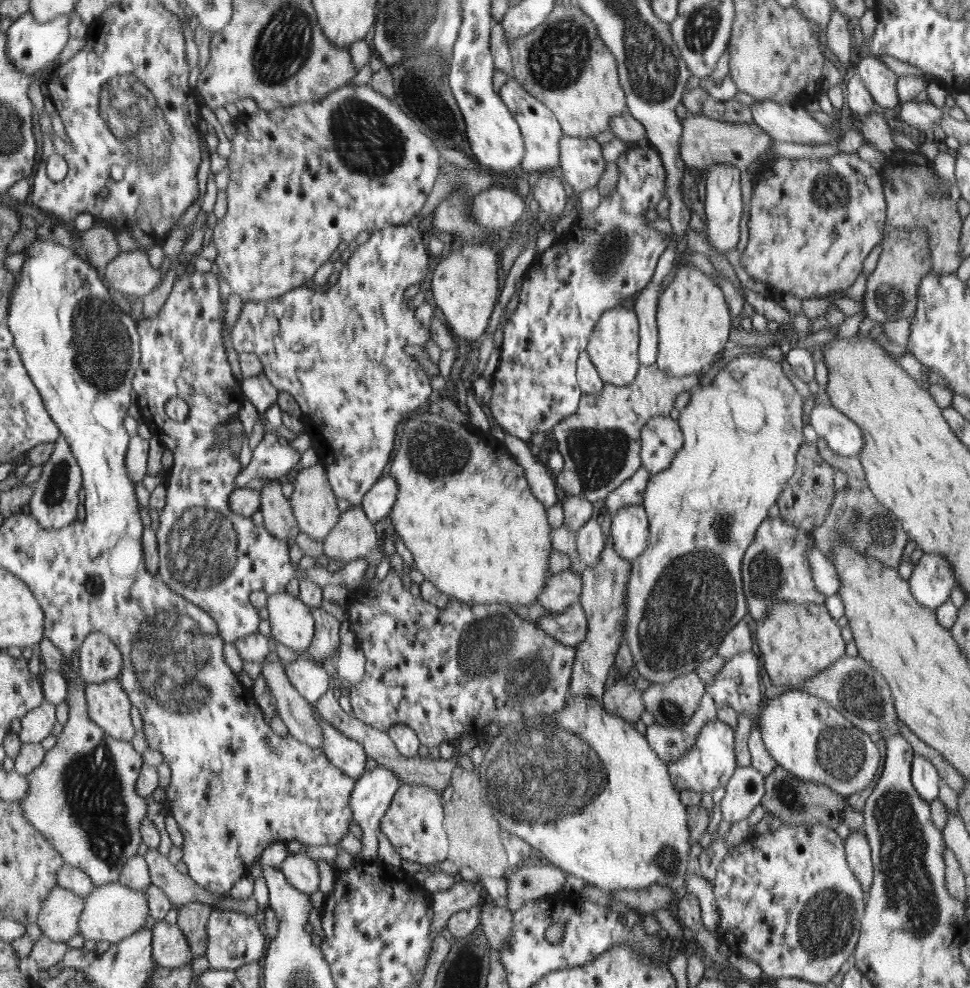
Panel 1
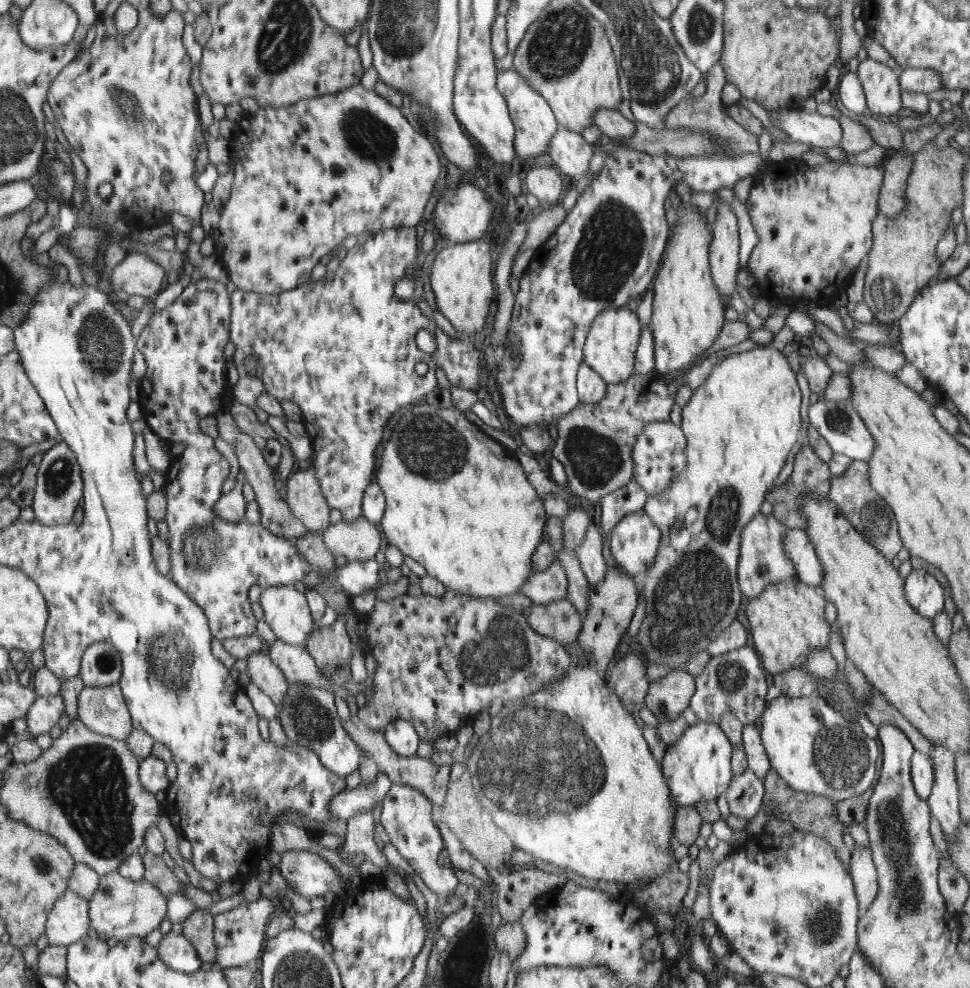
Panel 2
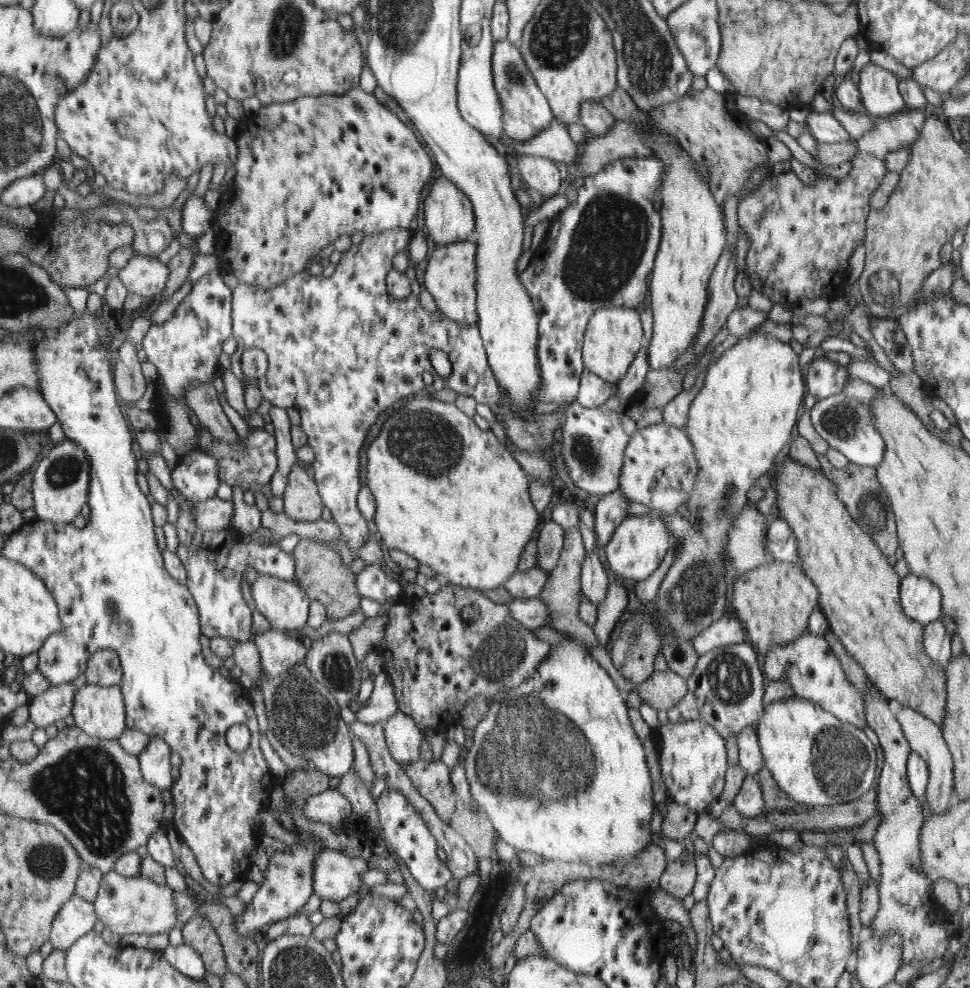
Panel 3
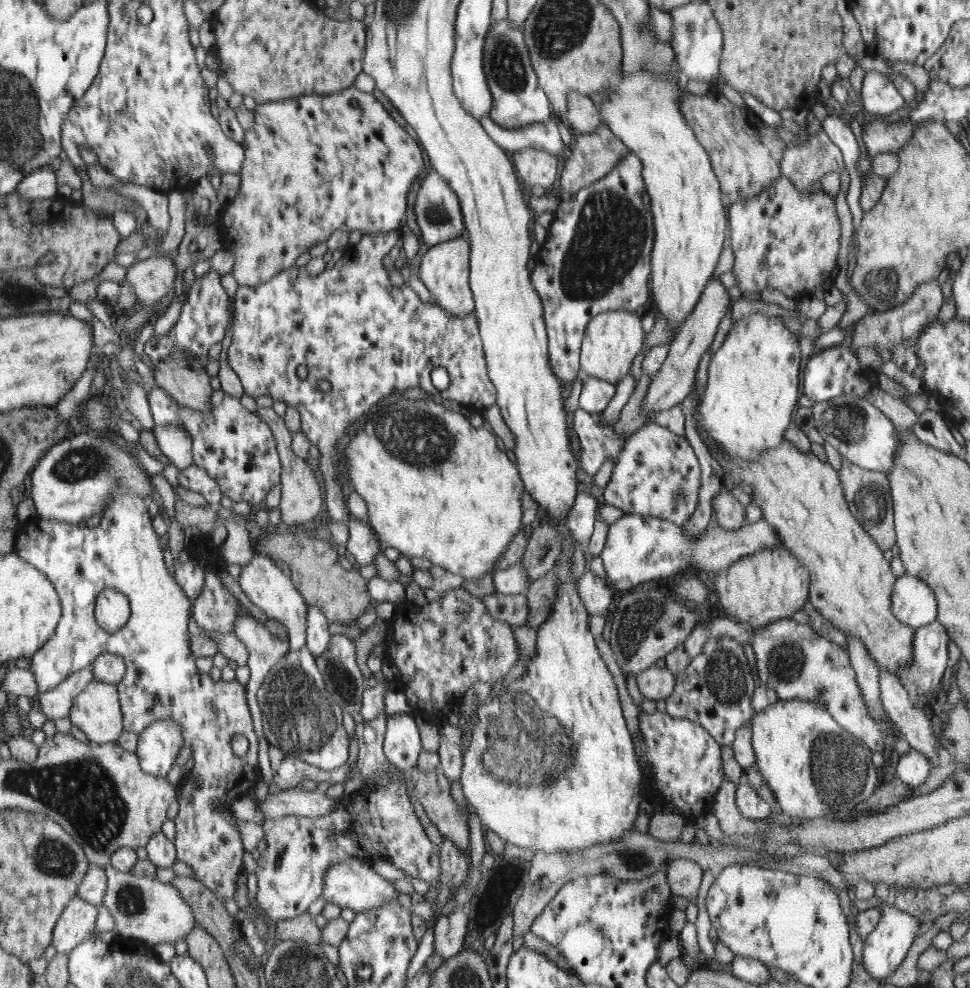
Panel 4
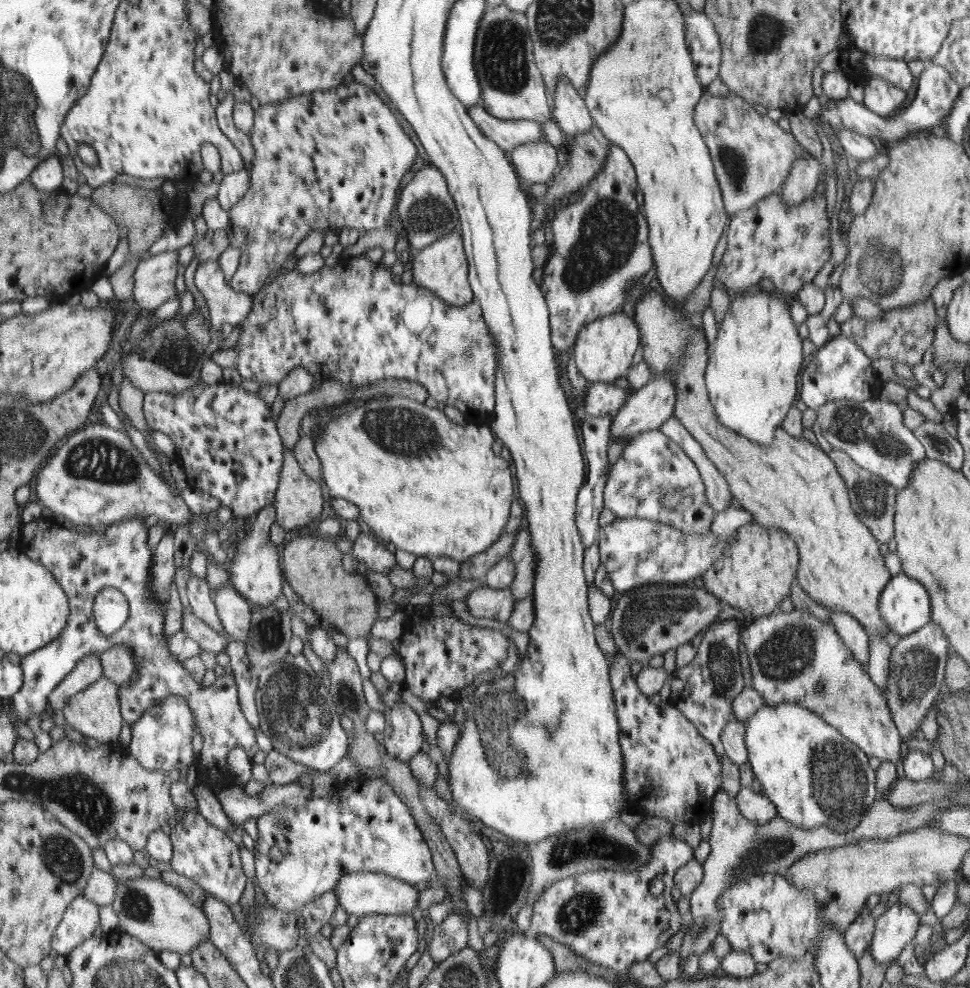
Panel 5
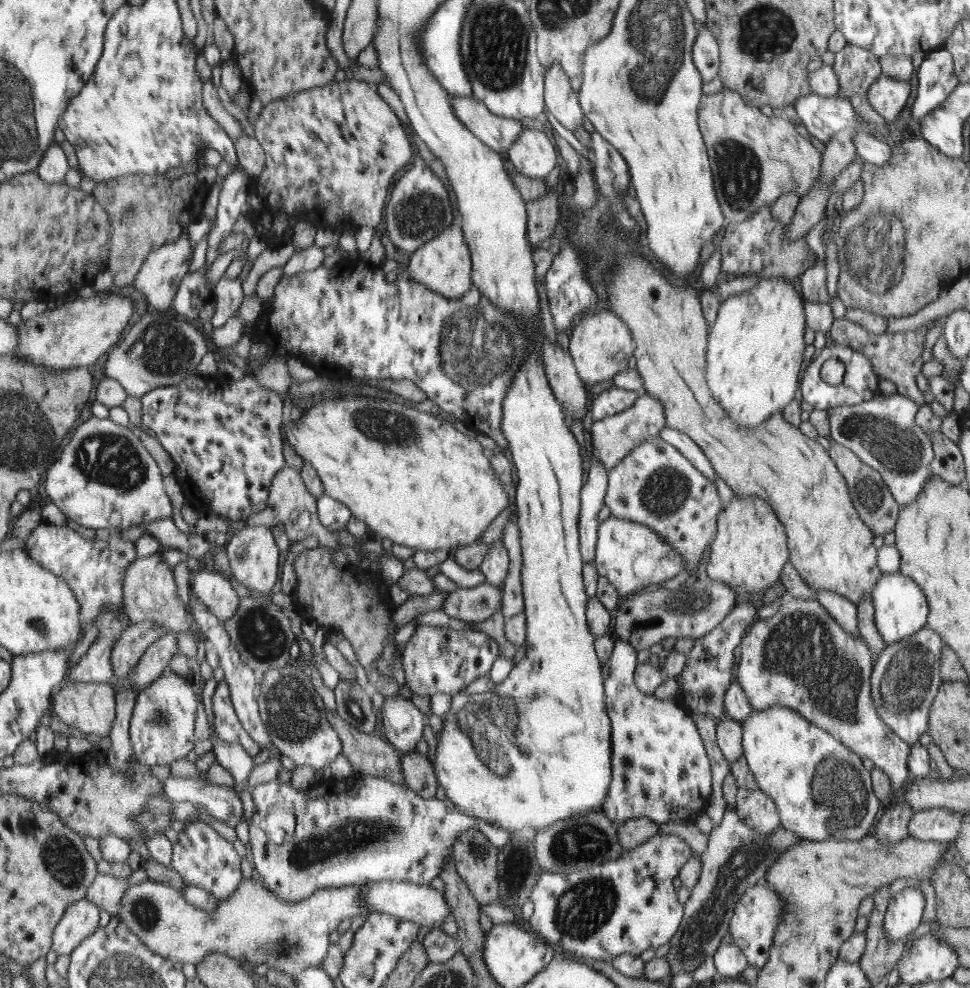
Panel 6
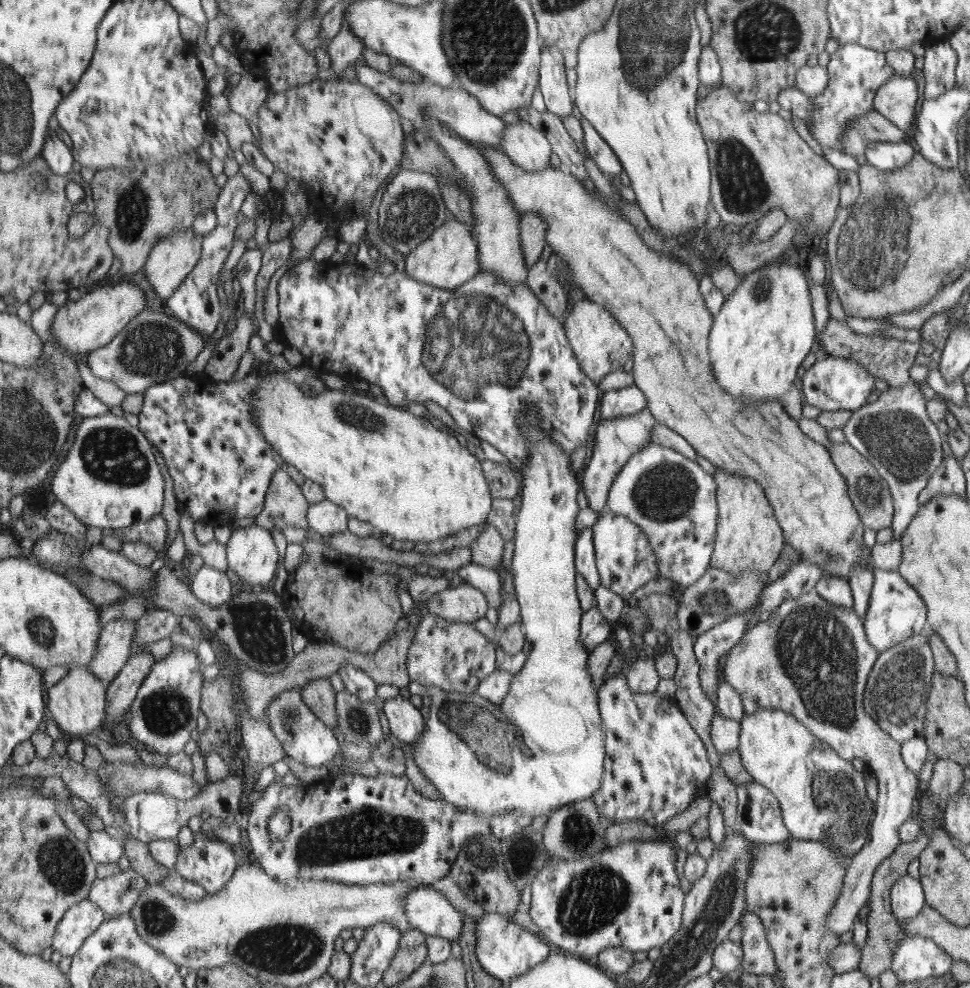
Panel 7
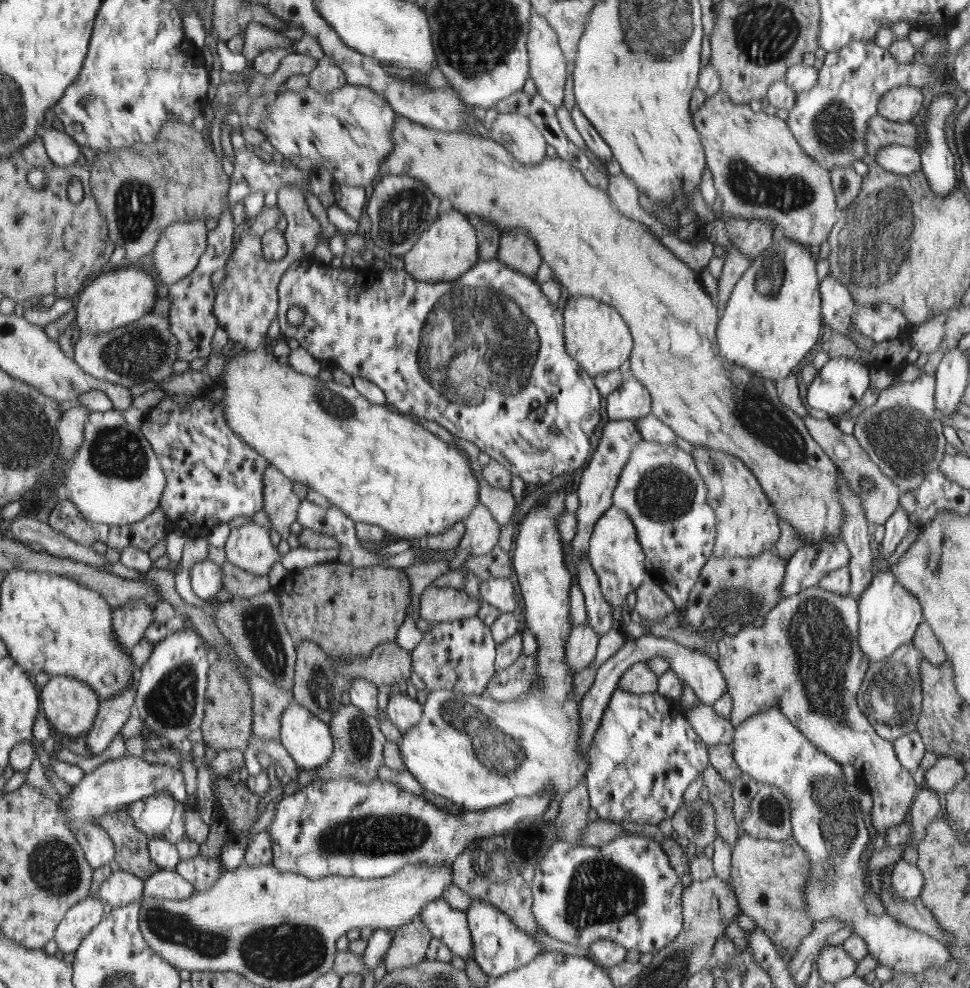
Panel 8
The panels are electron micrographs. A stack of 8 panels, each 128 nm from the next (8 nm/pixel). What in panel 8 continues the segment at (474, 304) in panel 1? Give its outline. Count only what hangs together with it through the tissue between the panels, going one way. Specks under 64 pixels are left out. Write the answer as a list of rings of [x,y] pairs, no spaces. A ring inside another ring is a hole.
[[[446,209],[440,219],[436,219],[436,222],[420,235],[415,246],[404,255],[404,271],[420,282],[456,280],[471,271],[479,262],[476,229],[462,213]]]

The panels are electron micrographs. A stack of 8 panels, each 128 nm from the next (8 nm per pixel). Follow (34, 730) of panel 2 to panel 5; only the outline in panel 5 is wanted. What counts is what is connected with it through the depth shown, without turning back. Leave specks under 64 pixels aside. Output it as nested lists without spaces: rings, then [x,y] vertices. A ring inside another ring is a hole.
[[[92,653],[80,659],[78,666],[70,675],[51,692],[51,711],[61,712],[68,699],[78,691],[84,690],[88,685],[94,684],[103,676],[102,663],[98,653]]]

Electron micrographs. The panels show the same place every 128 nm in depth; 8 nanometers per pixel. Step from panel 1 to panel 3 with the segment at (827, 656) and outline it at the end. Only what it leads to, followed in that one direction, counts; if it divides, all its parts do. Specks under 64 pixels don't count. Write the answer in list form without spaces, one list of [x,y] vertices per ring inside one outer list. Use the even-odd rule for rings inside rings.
[[[775,558],[754,571],[738,575],[732,592],[733,615],[744,625],[760,657],[766,656],[772,647],[788,645],[798,635],[809,632],[808,618],[819,605],[818,588],[803,569]]]

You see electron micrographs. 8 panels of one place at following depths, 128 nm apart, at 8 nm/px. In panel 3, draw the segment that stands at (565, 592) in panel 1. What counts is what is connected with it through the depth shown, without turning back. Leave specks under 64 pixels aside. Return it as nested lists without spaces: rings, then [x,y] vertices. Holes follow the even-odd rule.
[[[534,566],[512,575],[512,578],[504,583],[504,588],[515,598],[536,598],[542,595],[542,589],[548,577],[550,577],[550,571],[540,570]]]

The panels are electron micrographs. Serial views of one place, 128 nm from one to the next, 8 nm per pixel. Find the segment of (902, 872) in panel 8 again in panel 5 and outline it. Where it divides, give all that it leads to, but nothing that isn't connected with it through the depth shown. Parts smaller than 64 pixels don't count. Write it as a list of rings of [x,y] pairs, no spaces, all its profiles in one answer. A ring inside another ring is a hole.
[[[897,902],[875,922],[875,930],[869,950],[877,964],[896,962],[902,949],[916,936],[920,917],[906,904]]]

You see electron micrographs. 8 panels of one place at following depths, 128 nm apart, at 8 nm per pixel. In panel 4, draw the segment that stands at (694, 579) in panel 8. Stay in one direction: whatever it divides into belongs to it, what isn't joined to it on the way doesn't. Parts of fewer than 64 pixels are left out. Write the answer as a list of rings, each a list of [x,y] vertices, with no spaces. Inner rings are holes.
[[[646,422],[627,438],[612,477],[598,496],[603,504],[618,508],[623,514],[653,516],[684,527],[698,508],[700,487],[699,462],[686,437],[676,436],[656,422]]]

